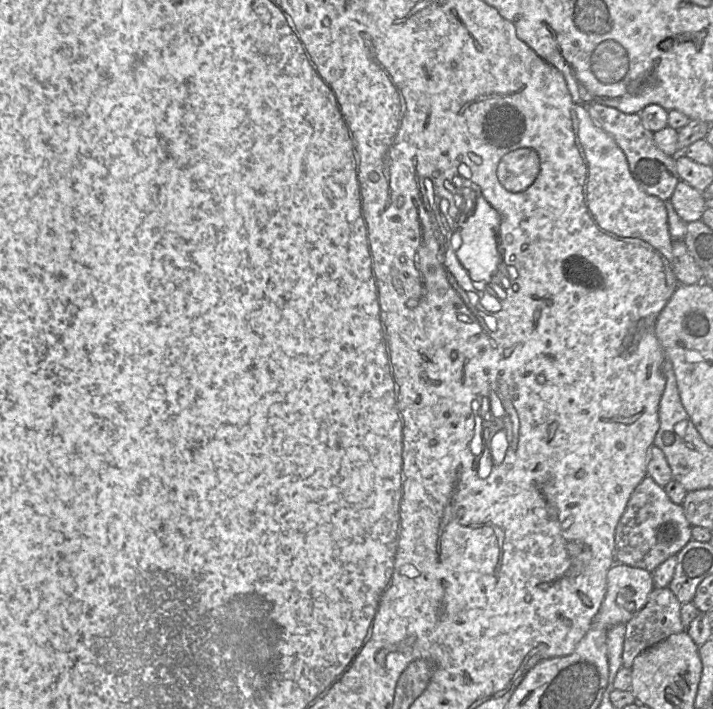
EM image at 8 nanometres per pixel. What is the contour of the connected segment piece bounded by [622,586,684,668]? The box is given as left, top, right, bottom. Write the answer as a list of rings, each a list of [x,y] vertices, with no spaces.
[[[653,588],[644,607],[625,624],[622,666],[630,668],[635,657],[645,649],[665,640],[672,634],[684,631],[681,621],[681,605],[670,588]]]

